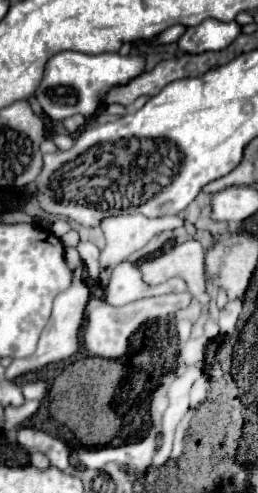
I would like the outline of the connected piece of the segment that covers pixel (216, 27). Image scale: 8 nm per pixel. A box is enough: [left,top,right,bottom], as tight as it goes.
[178,20,240,54]

